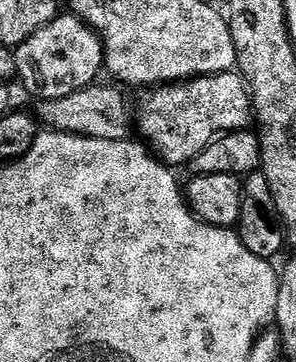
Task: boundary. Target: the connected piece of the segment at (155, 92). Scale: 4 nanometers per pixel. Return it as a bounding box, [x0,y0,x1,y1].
[137,71,253,167]

